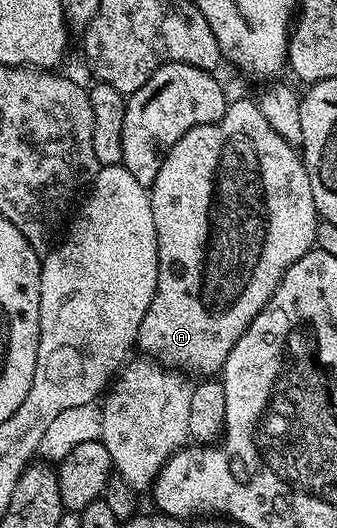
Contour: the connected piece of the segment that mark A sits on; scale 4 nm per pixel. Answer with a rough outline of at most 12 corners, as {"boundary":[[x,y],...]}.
{"boundary":[[258,101],[169,148],[138,349],[218,375],[321,219]]}

